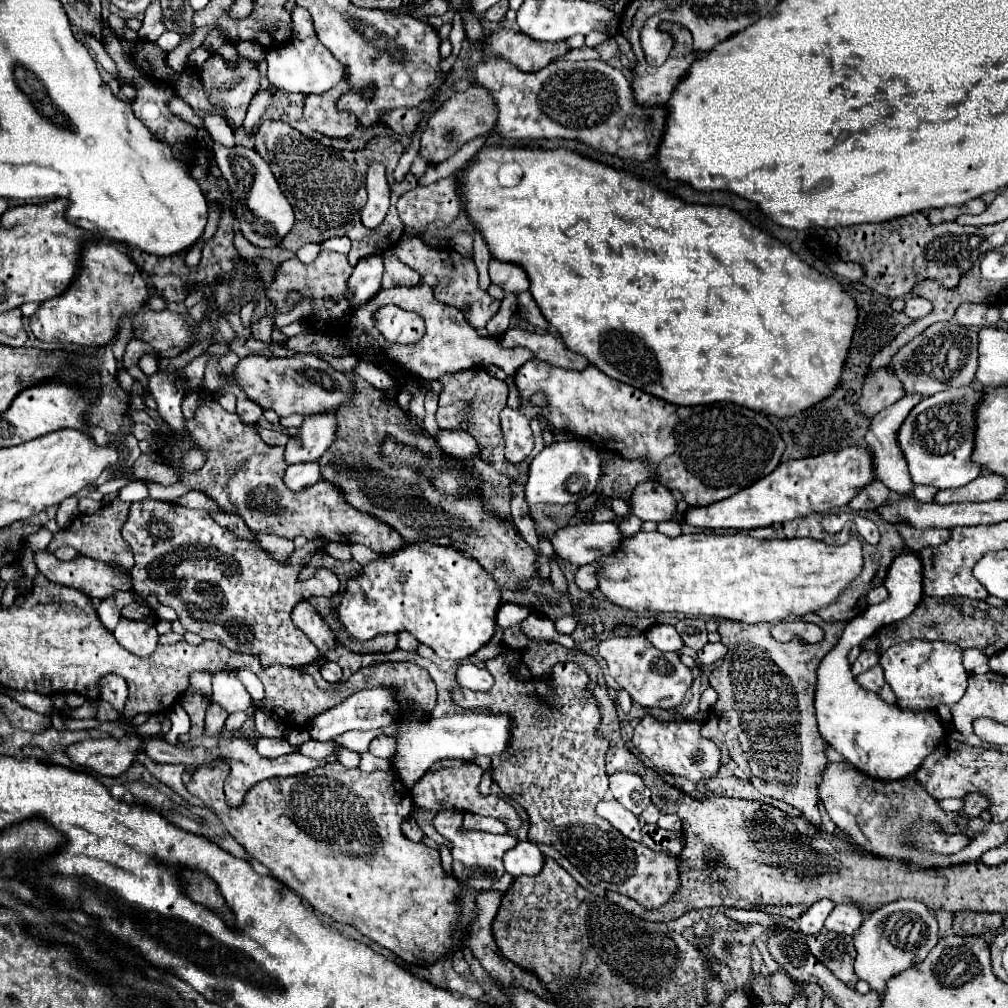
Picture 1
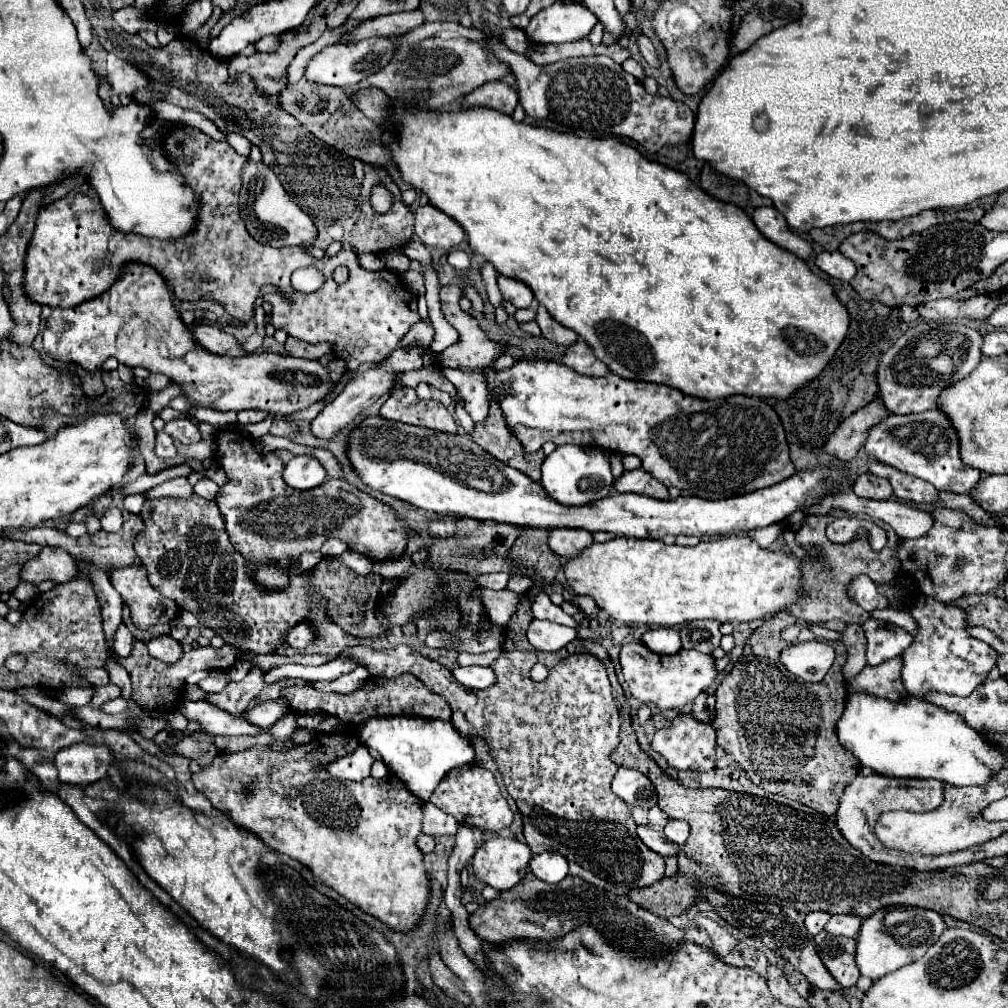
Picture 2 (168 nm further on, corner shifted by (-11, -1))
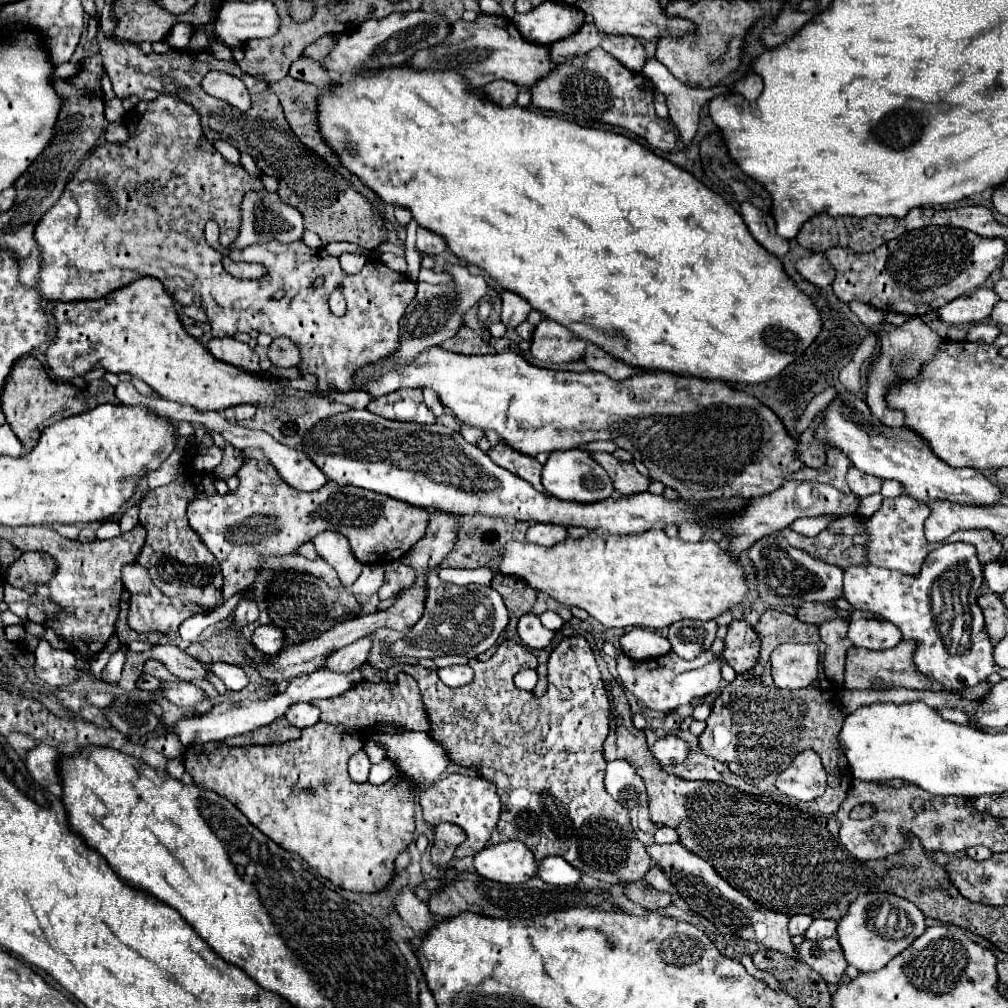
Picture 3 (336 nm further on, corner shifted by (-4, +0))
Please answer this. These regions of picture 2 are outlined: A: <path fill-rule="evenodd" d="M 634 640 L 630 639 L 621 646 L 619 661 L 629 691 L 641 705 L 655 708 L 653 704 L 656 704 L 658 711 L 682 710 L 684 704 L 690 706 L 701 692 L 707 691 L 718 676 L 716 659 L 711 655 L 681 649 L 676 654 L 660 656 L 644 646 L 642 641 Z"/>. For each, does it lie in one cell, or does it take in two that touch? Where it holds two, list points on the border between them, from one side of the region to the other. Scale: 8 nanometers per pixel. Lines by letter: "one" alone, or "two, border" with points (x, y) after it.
A: one

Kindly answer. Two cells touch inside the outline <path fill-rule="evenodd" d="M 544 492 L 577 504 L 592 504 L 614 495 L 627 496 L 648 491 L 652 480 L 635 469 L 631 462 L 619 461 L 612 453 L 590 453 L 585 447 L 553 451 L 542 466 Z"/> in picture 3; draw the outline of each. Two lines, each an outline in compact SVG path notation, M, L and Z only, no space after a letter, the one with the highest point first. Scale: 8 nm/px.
M585 447L569 450L553 451L549 459L542 466L541 475L544 492L561 499L561 501L575 501L577 504L592 504L607 500L615 495L613 482L607 471L592 457L592 453Z
M592 453L592 457L603 466L613 482L615 495L627 496L648 491L652 480L635 469L631 462L619 461L612 453Z

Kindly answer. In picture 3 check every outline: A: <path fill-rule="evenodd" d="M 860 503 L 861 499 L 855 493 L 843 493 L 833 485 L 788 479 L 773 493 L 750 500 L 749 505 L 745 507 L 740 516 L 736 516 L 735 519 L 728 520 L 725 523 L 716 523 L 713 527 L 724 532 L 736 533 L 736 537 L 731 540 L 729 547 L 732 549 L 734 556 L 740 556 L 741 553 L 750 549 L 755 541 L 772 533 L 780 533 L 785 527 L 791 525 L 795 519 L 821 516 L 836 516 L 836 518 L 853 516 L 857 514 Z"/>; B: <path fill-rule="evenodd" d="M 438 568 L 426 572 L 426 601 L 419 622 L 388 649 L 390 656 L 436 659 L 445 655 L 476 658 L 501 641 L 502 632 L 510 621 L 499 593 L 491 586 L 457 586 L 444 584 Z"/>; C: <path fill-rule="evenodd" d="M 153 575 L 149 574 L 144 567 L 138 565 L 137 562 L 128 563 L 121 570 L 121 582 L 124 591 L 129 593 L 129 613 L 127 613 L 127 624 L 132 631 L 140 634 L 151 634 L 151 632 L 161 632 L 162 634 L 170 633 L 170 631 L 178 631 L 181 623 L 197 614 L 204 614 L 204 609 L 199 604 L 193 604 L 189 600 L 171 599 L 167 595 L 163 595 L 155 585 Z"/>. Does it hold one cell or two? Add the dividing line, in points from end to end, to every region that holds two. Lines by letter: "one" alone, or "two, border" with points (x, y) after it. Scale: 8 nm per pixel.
A: one
B: one
C: one

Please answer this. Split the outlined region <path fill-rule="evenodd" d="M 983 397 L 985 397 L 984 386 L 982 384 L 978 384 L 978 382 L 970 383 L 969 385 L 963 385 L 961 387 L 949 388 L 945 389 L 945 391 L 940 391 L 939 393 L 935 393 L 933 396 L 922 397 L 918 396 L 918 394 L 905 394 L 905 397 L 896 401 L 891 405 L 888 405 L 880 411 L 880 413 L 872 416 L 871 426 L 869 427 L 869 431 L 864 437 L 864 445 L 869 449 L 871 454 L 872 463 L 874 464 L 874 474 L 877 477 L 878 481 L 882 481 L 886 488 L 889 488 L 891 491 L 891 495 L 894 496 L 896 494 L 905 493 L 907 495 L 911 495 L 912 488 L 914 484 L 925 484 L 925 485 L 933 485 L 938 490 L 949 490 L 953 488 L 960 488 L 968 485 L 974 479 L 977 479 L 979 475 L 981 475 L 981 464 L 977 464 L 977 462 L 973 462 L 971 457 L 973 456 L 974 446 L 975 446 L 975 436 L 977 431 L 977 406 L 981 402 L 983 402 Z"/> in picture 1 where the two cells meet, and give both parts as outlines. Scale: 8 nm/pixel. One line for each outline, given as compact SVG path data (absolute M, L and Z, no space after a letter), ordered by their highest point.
M973 382L924 397L913 407L898 434L898 444L908 464L912 483L949 490L964 487L981 475L981 464L973 462L971 457L977 431L976 408L983 402L983 397L984 386Z
M915 393L905 394L905 397L872 416L871 426L864 437L864 445L869 449L872 463L874 464L874 474L878 481L882 481L886 488L890 489L892 496L901 493L911 495L912 493L914 483L912 483L905 456L902 453L900 444L898 444L898 434L901 430L901 425L905 423L905 419L909 416L913 407L923 399L922 396L918 396Z

